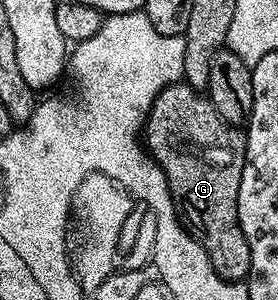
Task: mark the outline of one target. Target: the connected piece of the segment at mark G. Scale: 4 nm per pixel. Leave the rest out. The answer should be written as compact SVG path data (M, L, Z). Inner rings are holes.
M179 82L168 85L150 107L144 147L162 167L181 219L195 233L203 232L198 234L216 274L231 282L245 281L250 274L250 251L238 217L240 174L246 161L245 131L216 114L212 102L199 89Z

